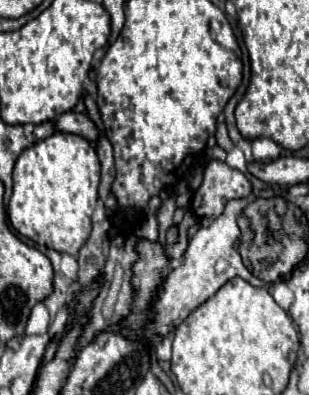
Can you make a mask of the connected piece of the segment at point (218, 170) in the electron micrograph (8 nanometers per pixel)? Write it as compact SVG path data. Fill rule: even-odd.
M210 161L204 171L204 181L194 193L190 209L198 219L214 219L224 211L228 201L248 197L250 193L252 185L242 171L232 169L222 161Z

